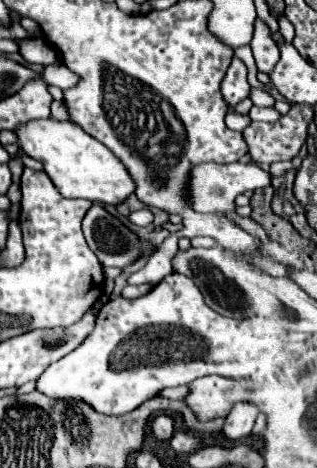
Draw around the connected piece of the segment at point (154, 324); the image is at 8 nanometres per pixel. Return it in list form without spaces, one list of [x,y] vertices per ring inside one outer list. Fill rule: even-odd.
[[[174,272],[146,296],[136,300],[118,296],[106,302],[92,336],[70,356],[50,364],[36,380],[36,390],[56,400],[78,398],[100,414],[118,416],[132,412],[162,388],[184,386],[208,374],[246,378],[266,366],[278,370],[296,356],[286,352],[286,344],[288,334],[272,318],[224,318],[206,306],[188,276]]]

